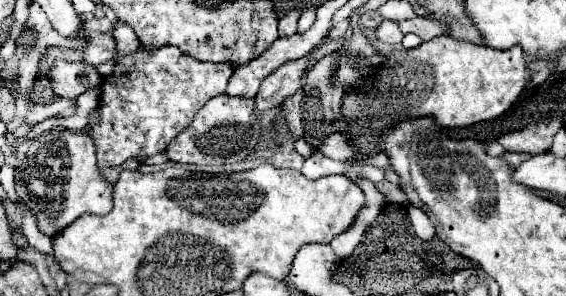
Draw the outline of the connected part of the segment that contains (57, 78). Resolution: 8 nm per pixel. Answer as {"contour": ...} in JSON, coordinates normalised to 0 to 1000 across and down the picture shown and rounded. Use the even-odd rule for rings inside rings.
{"contour":[[[104,209],[90,236],[90,297],[108,331],[136,331],[178,284],[175,243],[150,209]]]}

